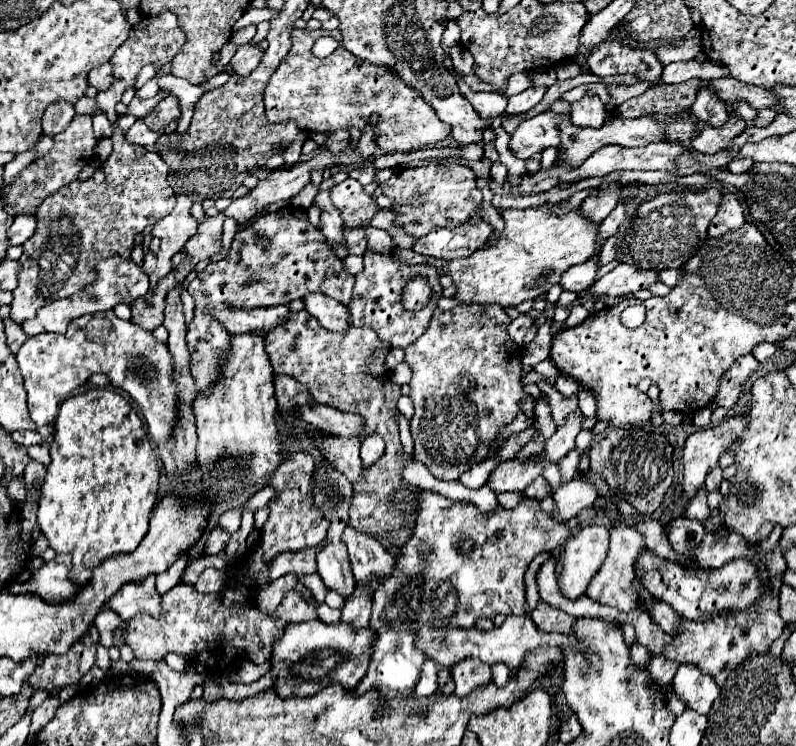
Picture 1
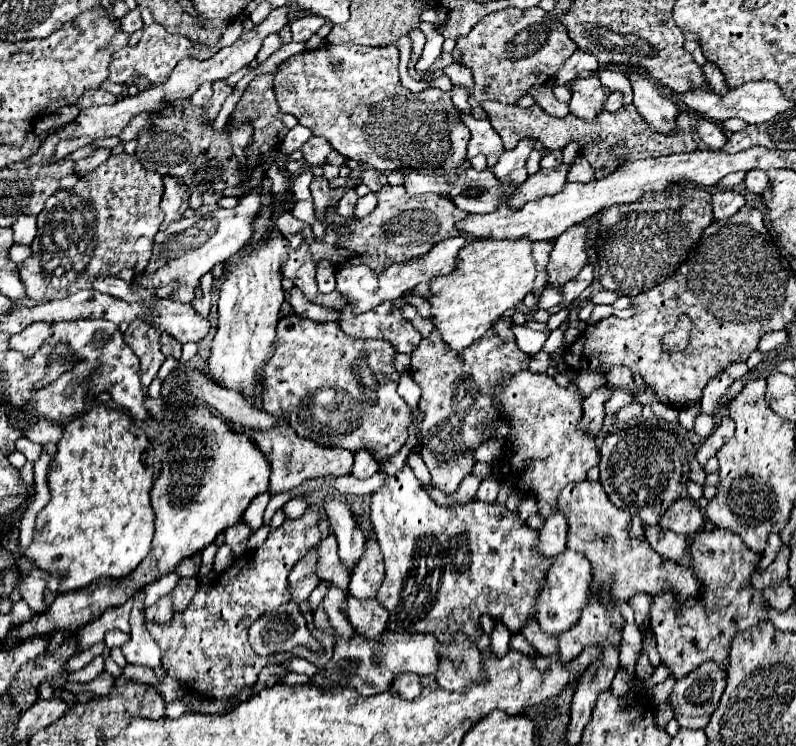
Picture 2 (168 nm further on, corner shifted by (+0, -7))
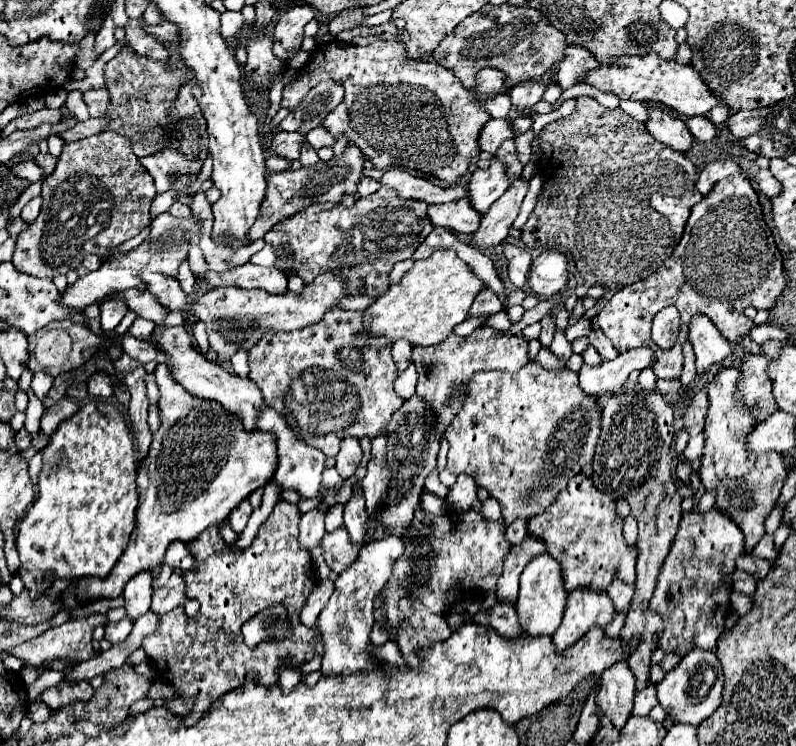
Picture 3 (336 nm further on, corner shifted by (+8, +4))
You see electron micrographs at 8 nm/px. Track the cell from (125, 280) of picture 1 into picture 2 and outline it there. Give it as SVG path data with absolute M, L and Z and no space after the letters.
M35 322L29 328L25 328L25 332L11 336L9 346L13 350L19 350L25 358L31 358L47 336L49 336L49 322Z

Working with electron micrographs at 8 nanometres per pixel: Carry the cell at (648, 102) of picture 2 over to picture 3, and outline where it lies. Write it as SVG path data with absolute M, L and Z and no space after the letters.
M647 105L645 127L657 141L681 153L685 153L693 145L693 135L689 133L687 125L671 109L665 109L659 105Z

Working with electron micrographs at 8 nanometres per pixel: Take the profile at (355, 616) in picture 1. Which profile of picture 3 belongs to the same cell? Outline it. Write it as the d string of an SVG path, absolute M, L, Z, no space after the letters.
M353 491L351 499L345 505L345 529L355 545L363 545L367 539L367 513L365 513L365 499L361 493Z

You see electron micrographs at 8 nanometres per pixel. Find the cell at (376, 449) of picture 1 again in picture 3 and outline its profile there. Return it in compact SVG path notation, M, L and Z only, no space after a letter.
M345 437L343 443L341 443L341 451L337 453L335 459L337 459L335 467L337 467L339 475L341 475L343 479L349 479L349 477L357 471L359 463L361 463L361 459L363 459L363 449L361 449L361 445L359 445L359 439L355 439L355 437Z

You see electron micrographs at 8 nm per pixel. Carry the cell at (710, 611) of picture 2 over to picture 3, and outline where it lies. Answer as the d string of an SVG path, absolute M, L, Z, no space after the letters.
M717 507L707 513L697 513L697 509L693 509L683 515L649 603L649 609L661 615L665 623L659 639L659 647L665 653L677 653L683 657L693 647L715 649L725 619L731 615L731 573L737 557L747 553L743 545L741 529Z

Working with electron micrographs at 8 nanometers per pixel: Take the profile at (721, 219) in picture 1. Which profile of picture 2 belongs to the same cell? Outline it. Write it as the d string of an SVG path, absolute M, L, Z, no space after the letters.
M723 190L711 196L711 204L713 204L715 220L723 220L737 214L737 210L745 204L745 198L735 190Z

